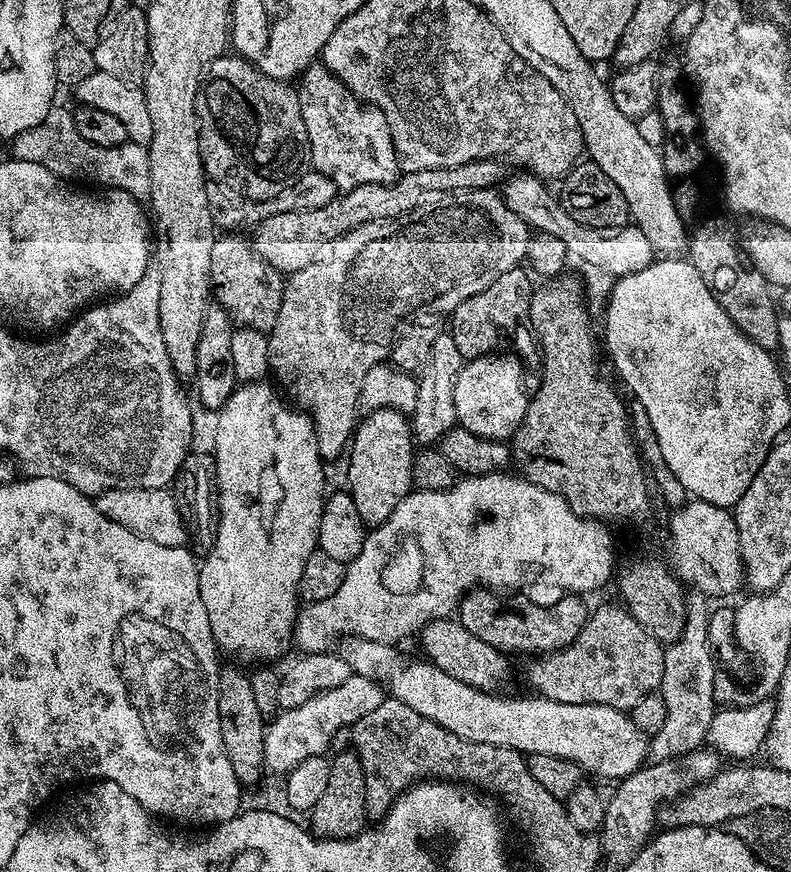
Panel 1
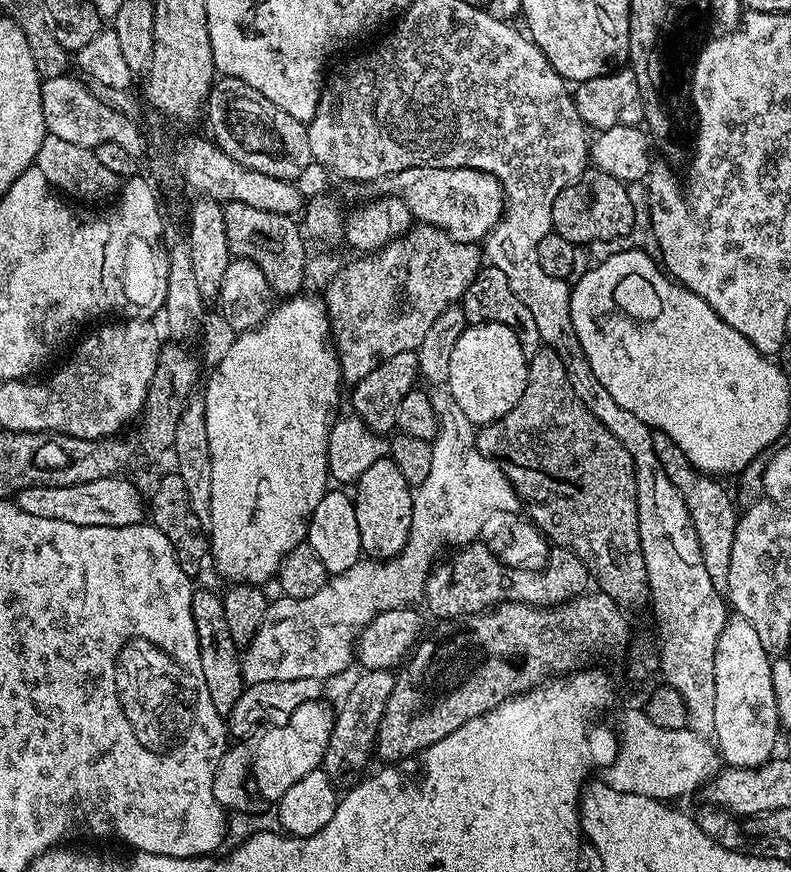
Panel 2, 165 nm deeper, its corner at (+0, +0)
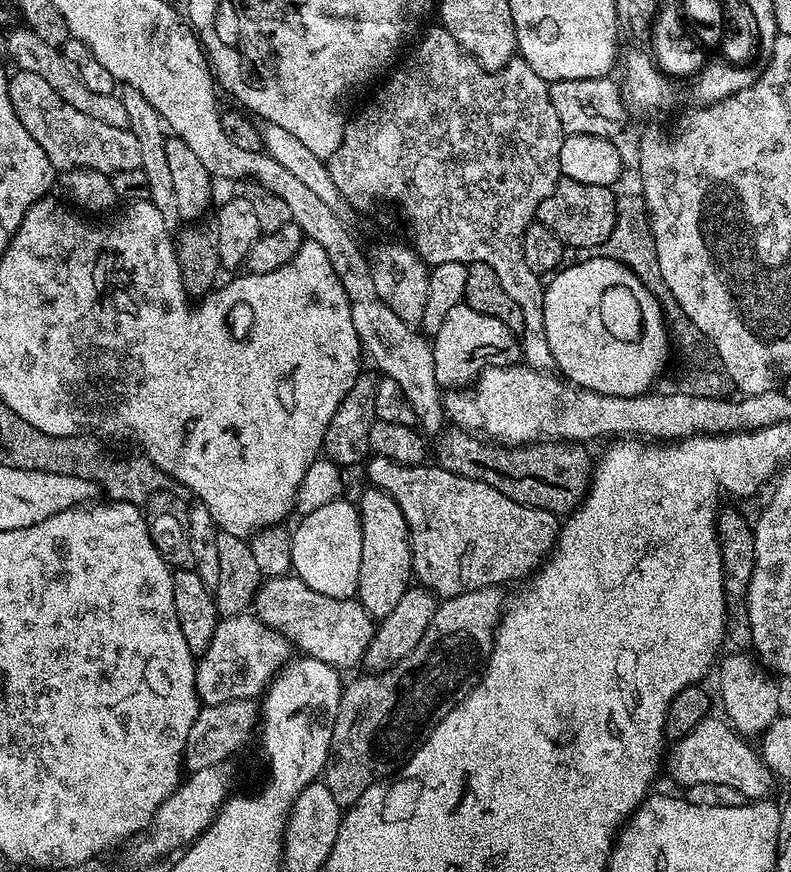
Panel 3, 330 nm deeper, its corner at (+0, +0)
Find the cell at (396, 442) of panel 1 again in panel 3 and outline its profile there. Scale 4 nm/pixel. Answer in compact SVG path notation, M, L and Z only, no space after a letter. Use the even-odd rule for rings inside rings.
M365 487L358 499L362 526L362 566L358 566L356 596L373 618L383 618L398 606L402 594L413 583L412 544L408 541L408 523L394 498L380 488Z

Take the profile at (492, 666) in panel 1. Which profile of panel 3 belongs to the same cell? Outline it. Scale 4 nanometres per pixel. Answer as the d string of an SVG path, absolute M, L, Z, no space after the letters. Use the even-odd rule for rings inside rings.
M295 574L265 579L255 596L254 615L266 626L281 632L288 639L289 644L295 646L299 651L301 648L304 651L301 653L305 657L326 662L331 668L337 670L352 668L363 661L377 625L377 621L360 605L359 599L339 600L330 598L326 594L318 594L318 590L306 586L306 582L299 580Z

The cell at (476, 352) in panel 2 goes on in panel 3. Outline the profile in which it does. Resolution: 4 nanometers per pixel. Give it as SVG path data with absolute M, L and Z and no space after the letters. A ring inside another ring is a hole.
M466 303L454 306L444 316L431 346L434 354L434 374L444 390L471 385L487 368L507 368L515 365L522 356L517 333L511 332L498 319L478 313Z

